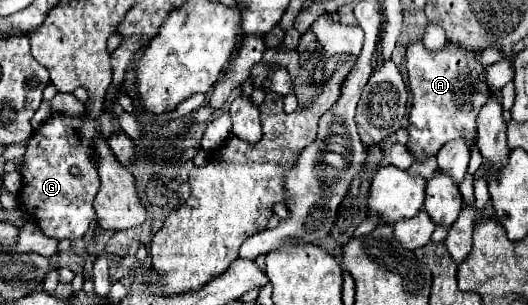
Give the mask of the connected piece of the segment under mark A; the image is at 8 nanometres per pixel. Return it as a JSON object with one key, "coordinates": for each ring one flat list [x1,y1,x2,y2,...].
{"coordinates":[[414,41,406,51,408,83,412,89,412,107,408,115,408,149,416,159,436,155,438,149,456,139,466,137,470,145,476,141,476,115,488,99,490,87,484,81,484,69,476,61,476,53,450,43,442,51,428,51,422,41]]}

